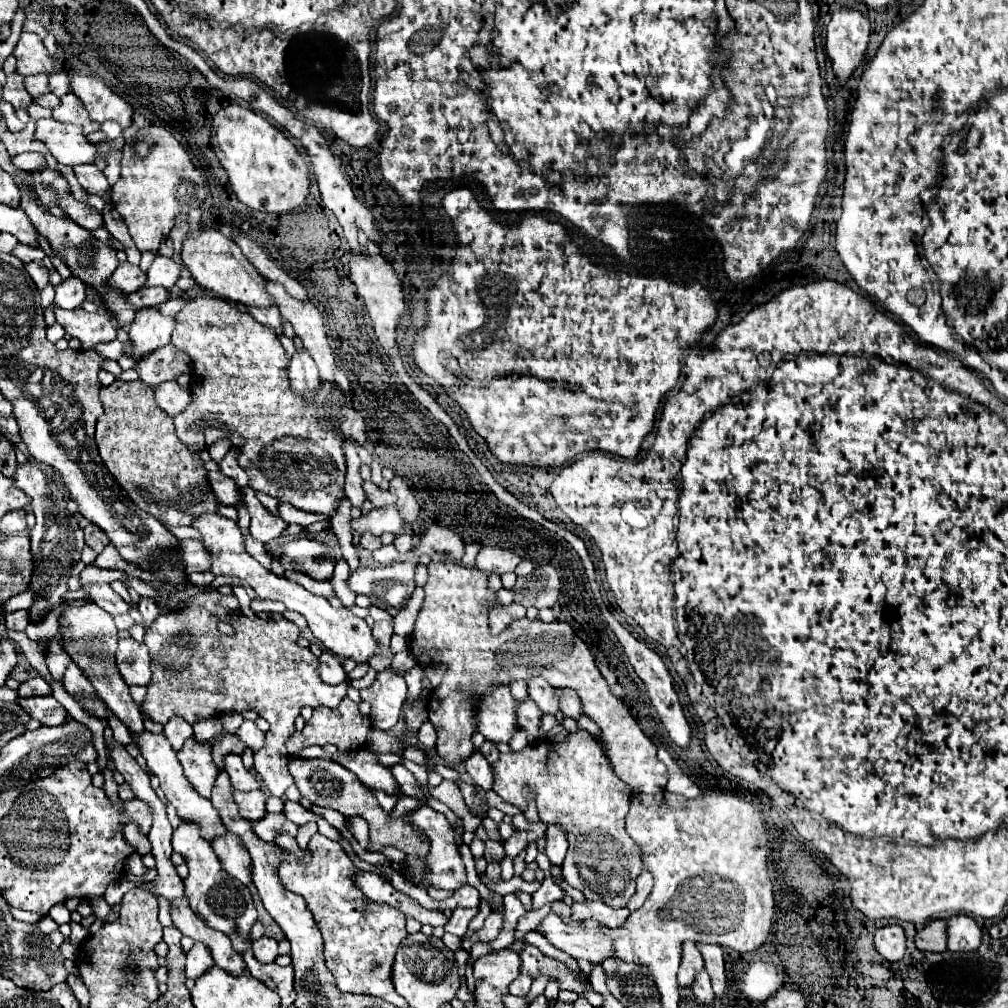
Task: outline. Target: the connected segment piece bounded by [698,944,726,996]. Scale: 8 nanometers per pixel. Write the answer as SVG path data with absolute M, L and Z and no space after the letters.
M700 944L698 950L704 956L706 962L706 972L712 980L712 988L716 996L722 996L726 990L726 968L724 968L724 958L722 958L722 946L712 946L712 944Z

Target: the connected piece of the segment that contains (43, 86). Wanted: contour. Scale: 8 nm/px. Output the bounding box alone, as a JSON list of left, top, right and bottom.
[24,74,50,98]

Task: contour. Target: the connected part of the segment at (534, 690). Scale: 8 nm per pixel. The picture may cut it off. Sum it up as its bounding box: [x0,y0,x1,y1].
[528,676,558,714]

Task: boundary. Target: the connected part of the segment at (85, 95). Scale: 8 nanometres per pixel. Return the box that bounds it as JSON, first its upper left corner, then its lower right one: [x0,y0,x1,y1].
[72,74,132,128]

